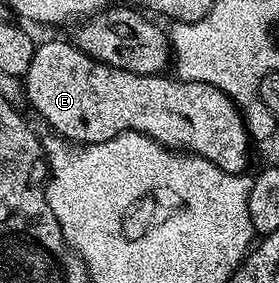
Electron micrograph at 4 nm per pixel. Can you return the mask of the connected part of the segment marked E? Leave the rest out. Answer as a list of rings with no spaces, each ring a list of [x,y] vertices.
[[[48,40],[45,44],[37,43],[30,70],[22,78],[22,92],[28,95],[33,110],[52,127],[49,129],[55,135],[63,136],[65,141],[87,146],[101,144],[123,132],[141,132],[166,148],[201,156],[227,172],[240,174],[247,169],[244,167],[248,164],[250,137],[244,116],[236,107],[236,102],[214,86],[178,80],[168,74],[134,74],[86,55],[75,43]]]

